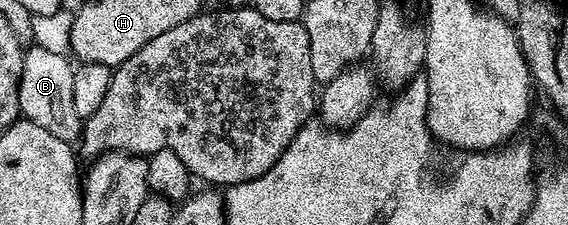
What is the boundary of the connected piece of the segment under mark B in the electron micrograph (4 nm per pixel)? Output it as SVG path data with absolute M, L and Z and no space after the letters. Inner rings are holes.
M32 45L24 51L22 73L20 74L20 88L18 101L20 114L30 120L46 133L54 133L62 141L75 144L79 140L82 121L78 113L74 113L74 77L75 70L68 68L69 56L50 53L49 50Z

